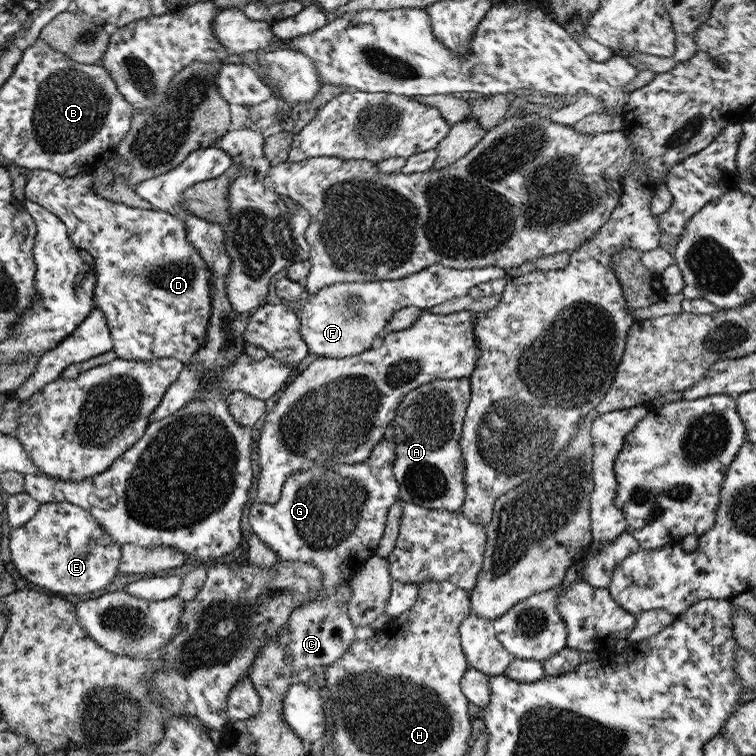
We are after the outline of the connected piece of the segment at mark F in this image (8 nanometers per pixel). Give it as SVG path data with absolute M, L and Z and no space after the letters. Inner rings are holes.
M432 264L416 274L404 276L400 280L381 280L368 282L343 282L328 285L318 293L304 294L305 300L296 308L300 321L300 334L306 341L309 352L319 357L348 358L379 343L376 338L382 334L384 326L394 312L404 306L429 309L454 297L468 295L471 288L481 282L509 278L505 269L484 267L457 269Z

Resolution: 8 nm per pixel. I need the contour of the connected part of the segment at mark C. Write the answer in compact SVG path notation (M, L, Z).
M339 588L330 597L320 602L302 605L291 612L289 617L288 644L285 646L288 658L292 660L290 672L302 679L316 666L330 665L341 658L356 640L355 627L349 616L349 603L353 600L351 588Z

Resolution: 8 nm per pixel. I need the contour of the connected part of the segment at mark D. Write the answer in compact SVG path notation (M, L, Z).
M27 170L27 173L25 200L36 202L56 214L66 225L72 245L89 252L94 259L94 304L106 317L117 358L152 360L168 357L176 358L184 365L196 362L196 352L208 340L206 328L212 316L212 285L206 261L187 241L184 220L156 208L132 208L96 195L91 188L93 174L63 178L51 171Z

